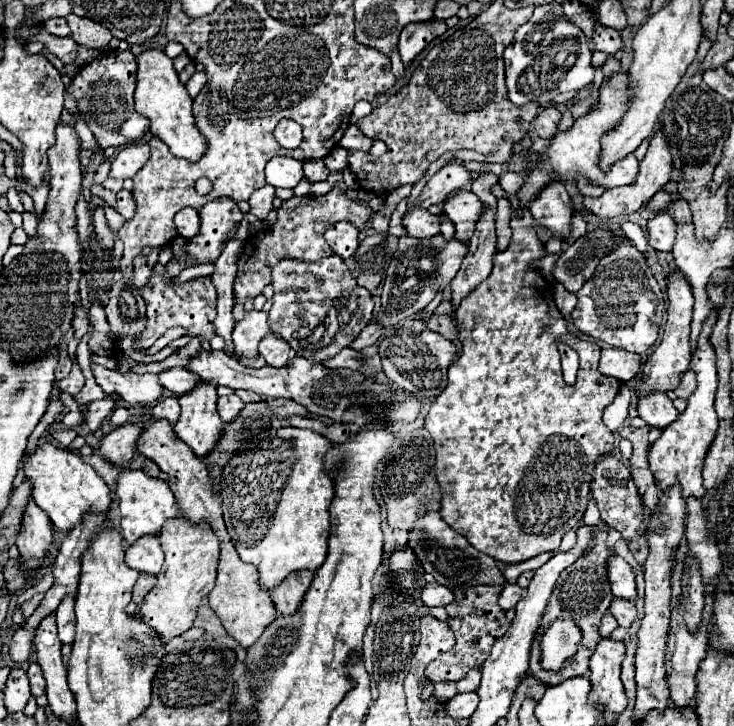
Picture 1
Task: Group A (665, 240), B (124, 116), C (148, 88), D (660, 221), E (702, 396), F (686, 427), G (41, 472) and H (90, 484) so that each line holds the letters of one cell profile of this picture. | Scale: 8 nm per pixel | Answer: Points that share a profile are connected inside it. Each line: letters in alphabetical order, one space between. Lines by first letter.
A D
B
C
E F
G H

